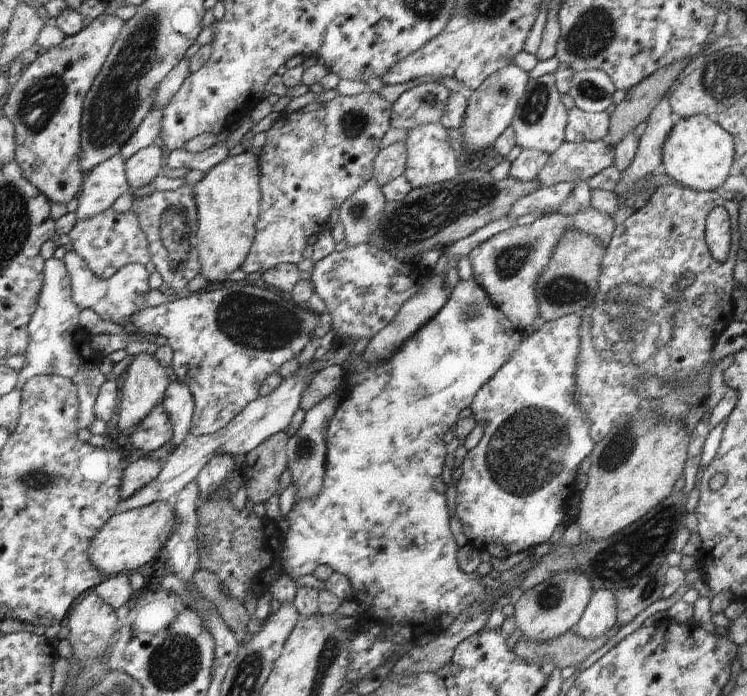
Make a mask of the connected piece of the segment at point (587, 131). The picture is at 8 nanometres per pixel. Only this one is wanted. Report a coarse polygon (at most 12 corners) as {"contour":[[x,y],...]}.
{"contour":[[567,112],[565,142],[597,142],[609,132],[605,112]]}

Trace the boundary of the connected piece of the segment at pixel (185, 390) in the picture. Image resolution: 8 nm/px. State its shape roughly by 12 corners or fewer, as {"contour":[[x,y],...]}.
{"contour":[[171,382],[165,408],[175,424],[175,448],[193,432],[197,402],[183,382]]}

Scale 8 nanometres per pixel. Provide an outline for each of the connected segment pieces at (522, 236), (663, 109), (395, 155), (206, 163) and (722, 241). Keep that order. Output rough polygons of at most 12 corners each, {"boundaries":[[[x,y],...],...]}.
{"boundaries":[[[591,206],[543,214],[491,236],[467,258],[473,280],[523,330],[563,234],[605,248],[611,216]],[[669,92],[653,108],[635,160],[615,186],[621,198],[645,174],[661,170],[661,146],[679,120]],[[405,142],[381,150],[373,178],[385,188],[405,174]],[[225,142],[203,154],[187,148],[167,156],[165,168],[189,168],[209,174],[229,158]],[[725,208],[705,218],[705,244],[717,262],[725,262],[731,222]]]}

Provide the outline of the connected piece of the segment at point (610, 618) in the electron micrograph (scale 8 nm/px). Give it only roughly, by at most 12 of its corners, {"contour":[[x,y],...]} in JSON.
{"contour":[[595,590],[571,628],[585,640],[617,622],[613,590]]}

